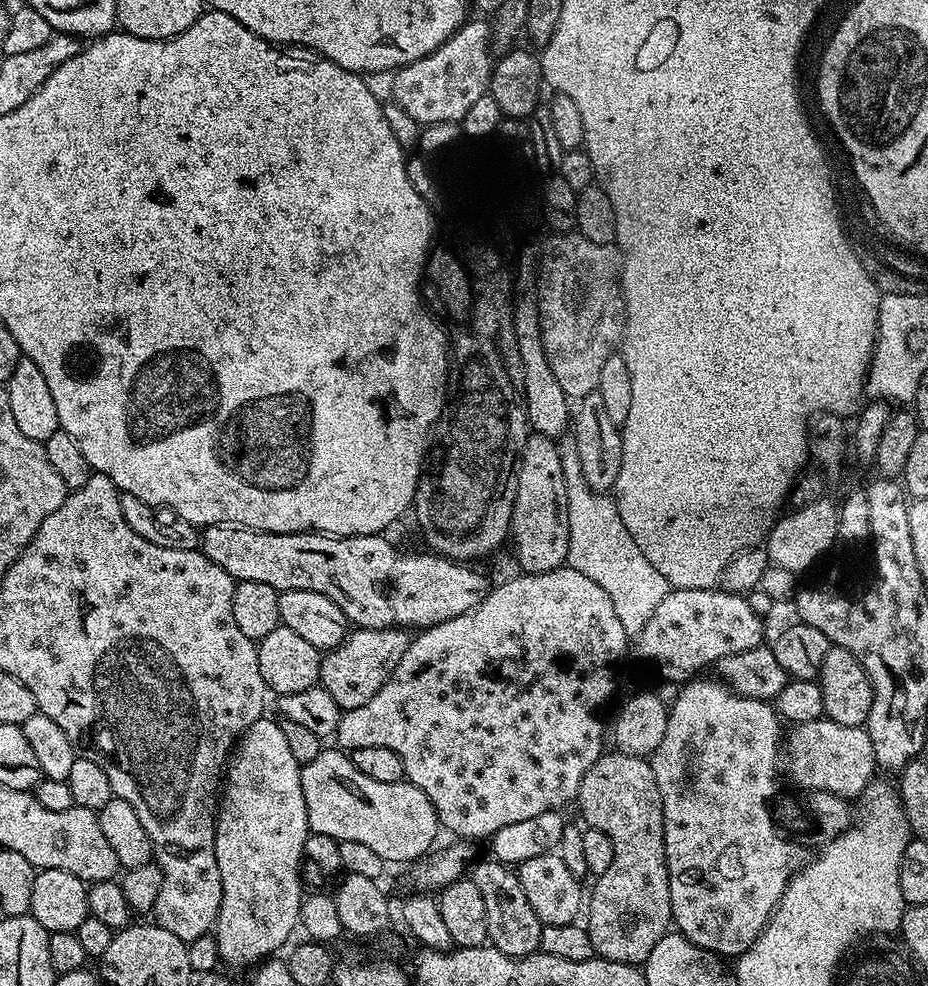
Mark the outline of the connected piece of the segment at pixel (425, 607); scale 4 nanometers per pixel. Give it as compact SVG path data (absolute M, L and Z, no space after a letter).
M209 524L203 529L200 537L200 548L204 555L210 558L210 562L218 562L218 566L222 566L222 570L226 570L226 574L230 574L232 579L239 582L241 580L249 580L250 582L266 582L266 586L274 586L279 593L289 592L290 590L310 590L318 594L326 594L326 598L330 598L330 602L334 602L334 606L338 606L338 610L342 610L342 614L346 614L349 622L356 628L403 628L405 630L423 630L433 628L435 624L442 622L450 622L450 618L458 618L458 614L466 614L470 610L474 610L486 597L490 591L490 583L480 572L474 572L467 563L453 562L447 560L444 556L438 556L431 551L424 550L421 556L415 556L412 552L399 552L394 545L388 540L383 540L383 535L374 536L330 536L319 532L253 532L250 528L242 528L239 526L225 526L222 524Z

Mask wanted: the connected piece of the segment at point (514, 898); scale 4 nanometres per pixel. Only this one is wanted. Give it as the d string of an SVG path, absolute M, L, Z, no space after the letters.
M487 858L478 864L471 869L470 878L474 886L478 886L482 902L486 902L486 922L491 947L517 958L532 955L539 949L542 925L538 914L534 914L534 906L530 906L526 898L526 890L522 890L519 875L509 865L501 864L493 858Z

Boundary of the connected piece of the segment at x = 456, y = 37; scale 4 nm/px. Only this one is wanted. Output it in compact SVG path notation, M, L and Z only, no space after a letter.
M475 18L465 20L464 25L461 26L453 36L446 38L446 40L442 42L436 50L426 54L424 58L418 58L418 62L410 62L406 66L395 69L390 76L390 79L392 79L392 96L390 96L391 103L402 106L402 110L404 110L406 114L410 114L410 118L414 118L416 123L421 126L427 126L429 124L456 124L457 122L463 121L466 110L470 110L470 106L474 106L474 102L478 102L478 98L489 95L490 92L494 56L490 51L492 47L490 24L487 19L484 20L475 20Z

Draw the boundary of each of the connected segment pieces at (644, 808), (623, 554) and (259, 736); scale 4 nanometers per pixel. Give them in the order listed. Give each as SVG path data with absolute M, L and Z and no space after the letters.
M615 750L605 751L598 762L586 770L575 803L580 804L580 816L585 820L583 823L594 830L602 830L602 834L612 839L614 846L614 862L610 862L610 870L595 877L592 896L590 892L586 900L586 927L590 942L601 960L643 965L650 950L654 950L658 943L658 938L665 936L673 927L670 878L668 867L664 865L662 794L658 794L658 782L654 778L651 763L642 756L631 756Z
M568 434L559 441L562 458L562 476L566 478L566 506L570 522L570 550L567 567L578 570L578 574L586 574L606 590L610 603L622 621L622 630L626 630L629 638L635 638L654 618L654 610L662 603L670 591L670 585L654 566L650 566L646 554L638 550L638 542L630 538L630 530L626 530L626 522L622 522L622 514L618 510L615 499L611 495L598 492L591 482L582 474L582 461L578 458L578 446L575 435Z
M261 718L243 732L236 741L230 759L226 764L226 775L222 780L222 795L218 800L218 811L216 813L216 861L218 870L222 874L222 906L216 919L214 937L217 942L217 954L219 959L232 968L248 968L259 965L269 959L288 939L292 931L297 931L300 919L300 902L302 899L302 881L300 878L300 859L306 838L310 835L308 827L308 815L306 814L306 798L302 798L302 778L300 777L301 764L290 754L290 746L286 743L286 736L282 734L280 724L277 721Z

